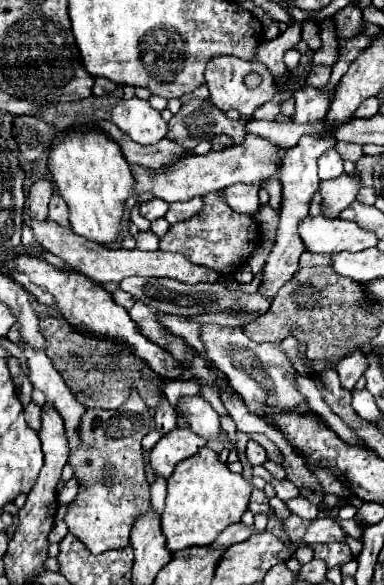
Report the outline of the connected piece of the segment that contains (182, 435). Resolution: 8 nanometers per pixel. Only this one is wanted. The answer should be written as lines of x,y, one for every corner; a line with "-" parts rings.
174,428
172,432
164,434
158,440
158,444
152,448
152,452
150,452
152,470
158,476
168,478
180,460
196,454
206,444
208,444
208,440
196,436
190,428

